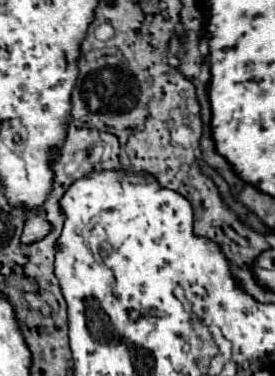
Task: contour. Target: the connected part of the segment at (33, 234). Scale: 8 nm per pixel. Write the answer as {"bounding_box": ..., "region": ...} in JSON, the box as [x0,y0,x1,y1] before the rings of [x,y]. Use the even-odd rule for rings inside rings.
{"bounding_box":[22,211,50,243],"region":[[[38,211],[38,213],[32,213],[32,215],[28,217],[26,227],[24,227],[24,233],[22,233],[22,243],[34,243],[34,241],[42,239],[42,237],[48,233],[50,225],[44,221],[42,215],[44,215],[44,213]]]}

